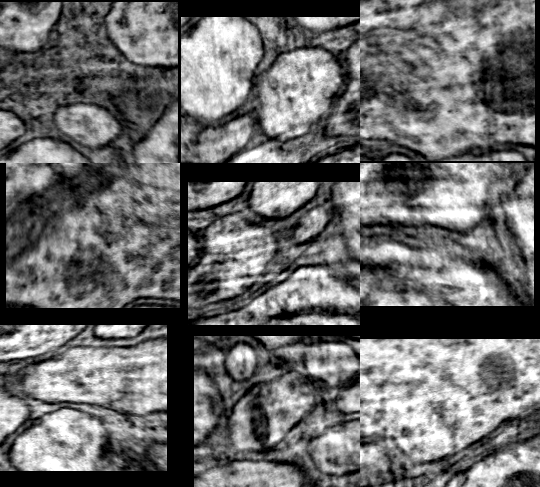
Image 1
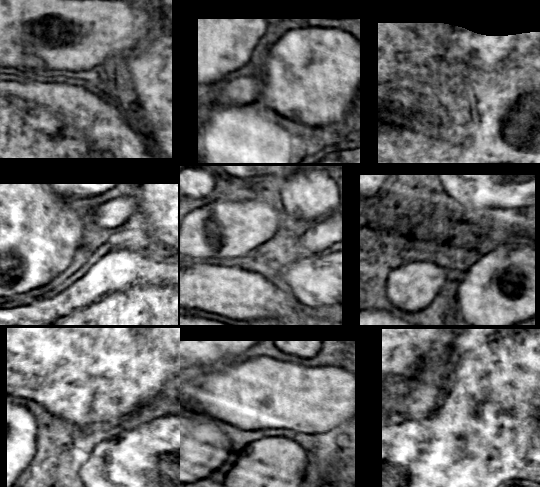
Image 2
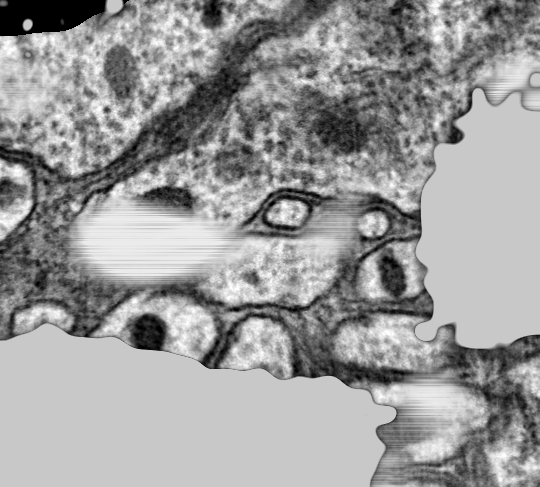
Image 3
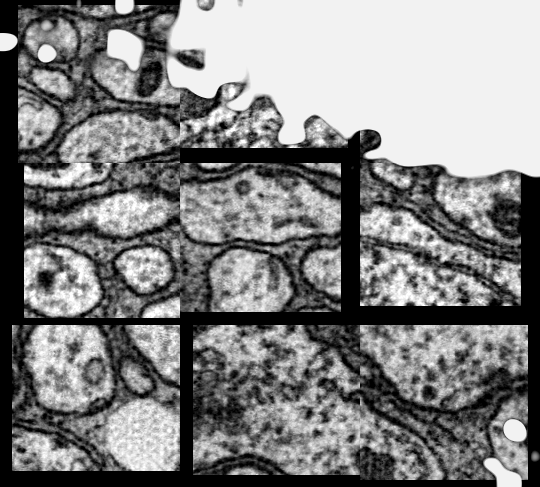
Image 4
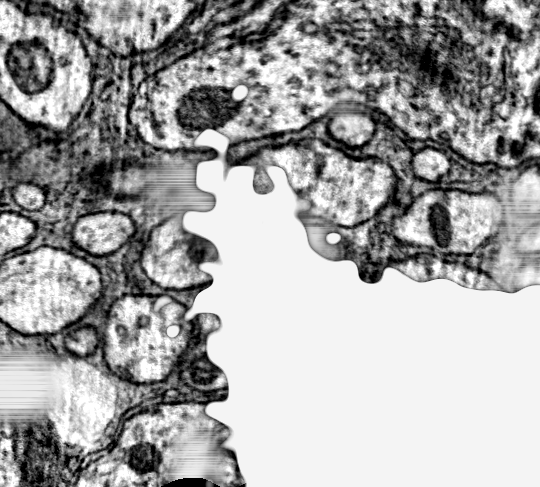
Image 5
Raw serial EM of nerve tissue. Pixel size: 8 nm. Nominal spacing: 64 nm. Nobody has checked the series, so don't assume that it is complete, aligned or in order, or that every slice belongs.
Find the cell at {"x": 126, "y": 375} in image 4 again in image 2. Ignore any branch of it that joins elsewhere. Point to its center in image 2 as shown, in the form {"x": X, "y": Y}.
{"x": 243, "y": 90}

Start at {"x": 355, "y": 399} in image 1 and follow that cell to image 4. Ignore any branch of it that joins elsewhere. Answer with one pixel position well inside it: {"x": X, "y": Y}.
{"x": 56, "y": 83}

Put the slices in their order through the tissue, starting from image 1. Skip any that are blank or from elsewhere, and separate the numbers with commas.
1, 3, 2, 5, 4

